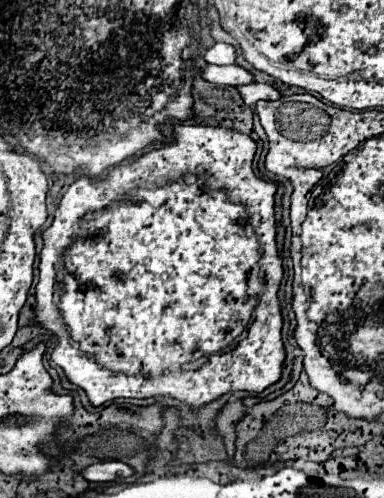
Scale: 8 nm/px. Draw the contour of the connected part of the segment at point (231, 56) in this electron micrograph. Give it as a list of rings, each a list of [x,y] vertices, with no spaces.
[[[213,44],[203,54],[207,64],[233,64],[235,62],[235,48],[229,44]]]

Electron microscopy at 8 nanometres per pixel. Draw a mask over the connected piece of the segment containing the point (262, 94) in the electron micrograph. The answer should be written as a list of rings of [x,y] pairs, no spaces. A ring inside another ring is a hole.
[[[251,82],[247,86],[237,86],[237,90],[243,102],[249,106],[255,106],[255,102],[259,100],[277,100],[281,96],[271,84],[257,84],[257,82]]]

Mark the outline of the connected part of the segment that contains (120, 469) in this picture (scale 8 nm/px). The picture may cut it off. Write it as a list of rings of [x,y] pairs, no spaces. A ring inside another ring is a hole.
[[[117,460],[97,462],[81,470],[81,476],[89,482],[121,482],[131,474],[133,470],[127,464]]]

